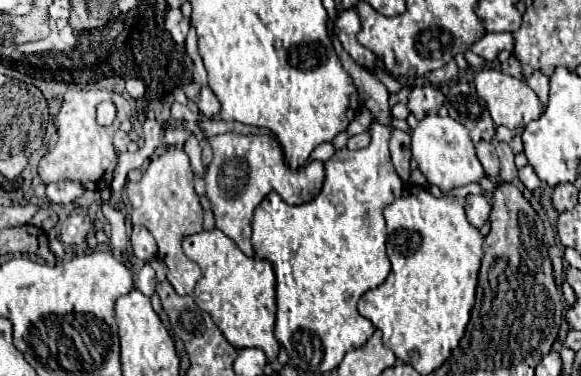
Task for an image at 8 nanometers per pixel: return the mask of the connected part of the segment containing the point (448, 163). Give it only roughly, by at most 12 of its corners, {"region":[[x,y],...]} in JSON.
{"region":[[427,116],[411,150],[443,192],[485,176],[467,128]]}

